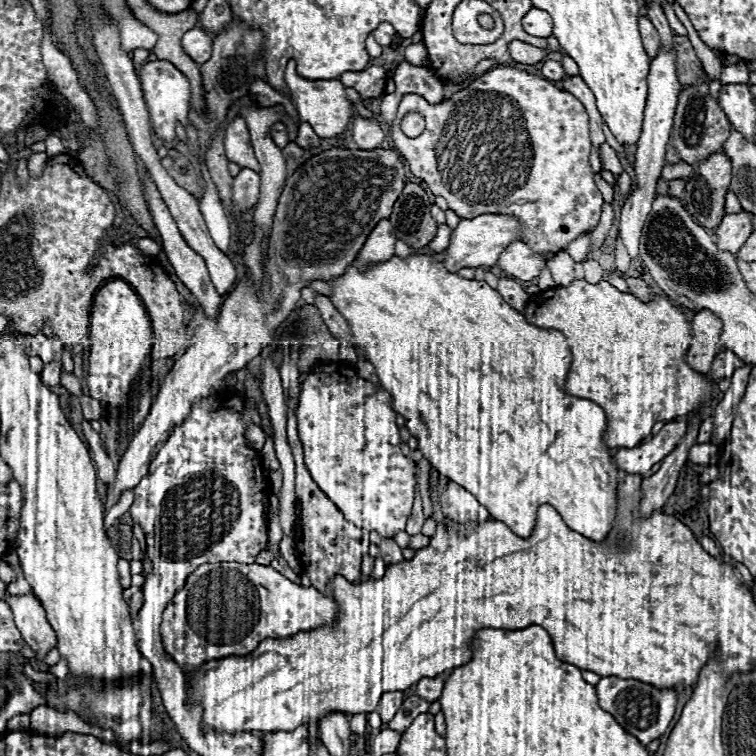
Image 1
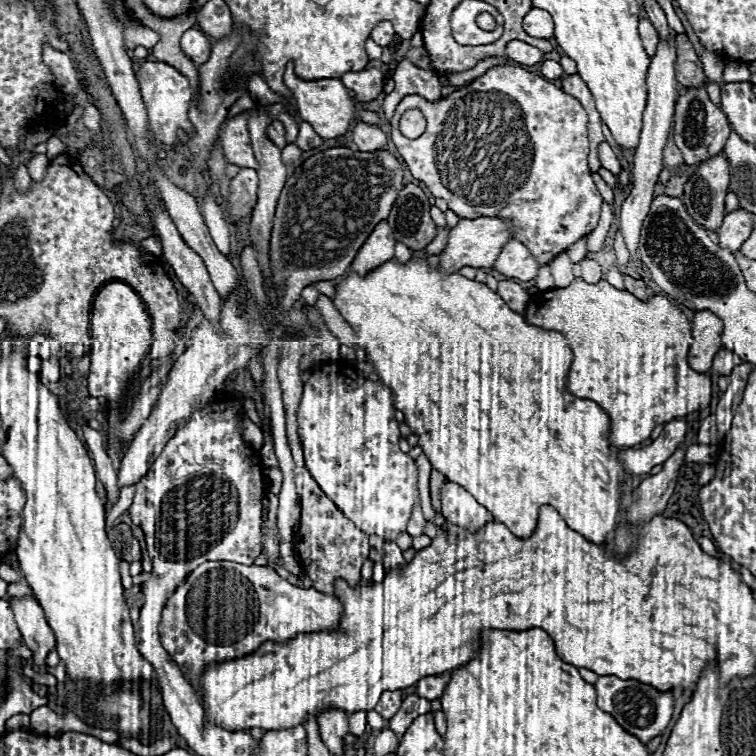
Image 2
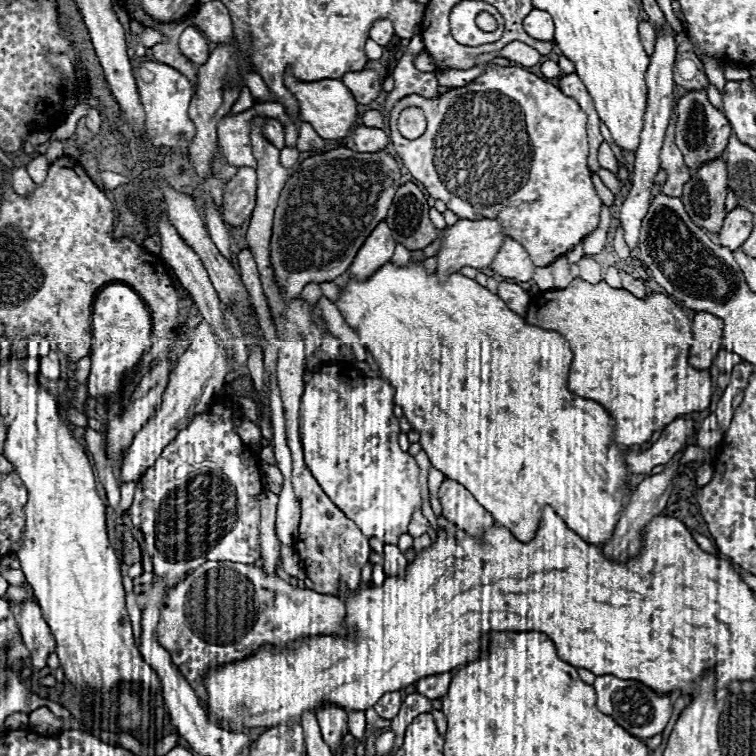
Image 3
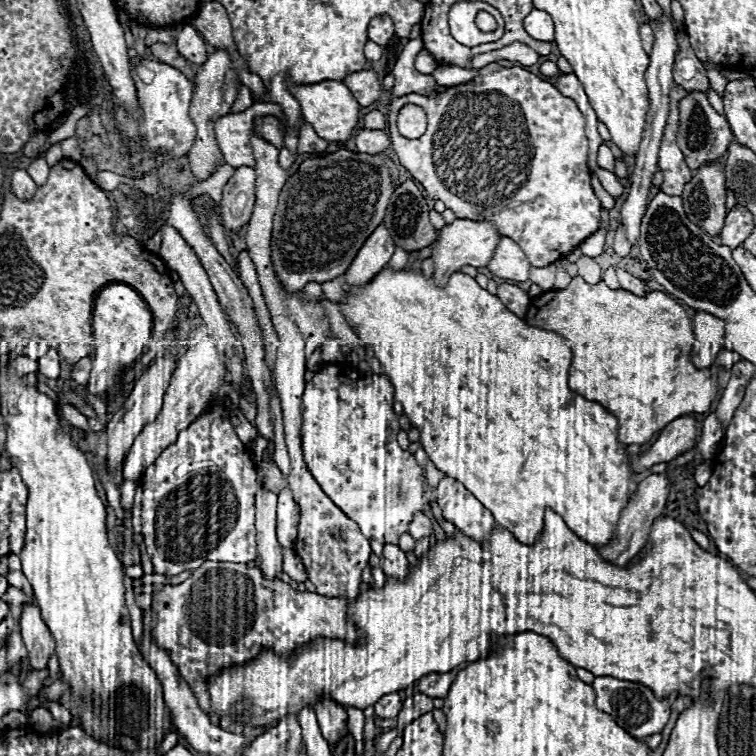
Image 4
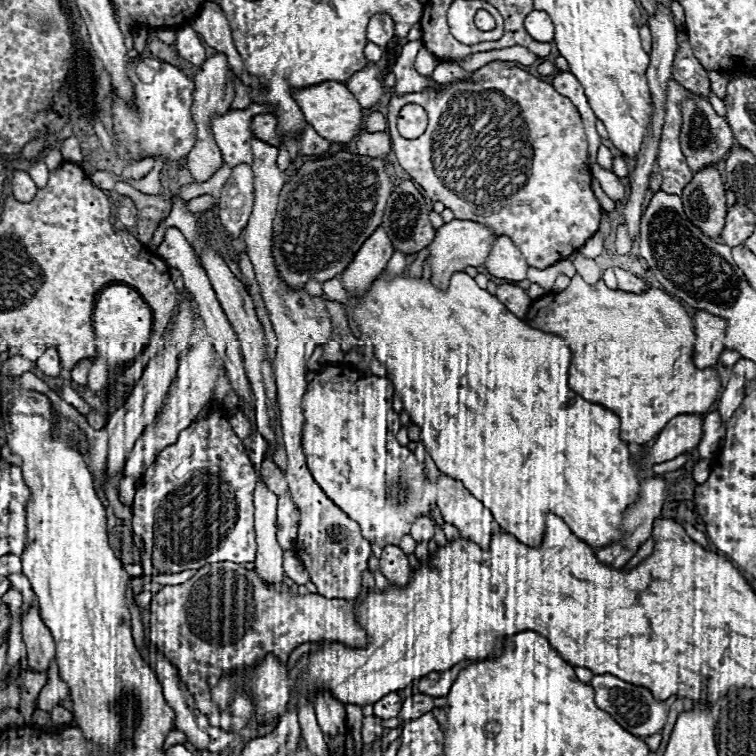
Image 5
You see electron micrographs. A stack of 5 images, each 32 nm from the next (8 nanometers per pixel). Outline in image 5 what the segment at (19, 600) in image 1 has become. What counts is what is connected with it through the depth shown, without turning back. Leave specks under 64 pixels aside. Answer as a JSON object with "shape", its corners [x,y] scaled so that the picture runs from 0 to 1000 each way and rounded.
{"shape":[[[40,804],[29,815],[29,839],[37,860],[37,881],[42,889],[63,889],[66,876],[74,868],[74,854],[66,833],[53,820],[50,804]]]}

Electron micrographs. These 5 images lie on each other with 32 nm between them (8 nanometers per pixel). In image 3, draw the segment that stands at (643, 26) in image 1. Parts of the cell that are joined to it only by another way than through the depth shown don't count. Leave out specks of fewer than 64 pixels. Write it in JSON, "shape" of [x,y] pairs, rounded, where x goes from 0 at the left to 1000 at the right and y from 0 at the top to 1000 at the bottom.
{"shape":[[[847,29],[847,50],[849,50],[852,66],[857,71],[862,71],[865,69],[865,56],[868,56],[868,42],[865,42],[865,34],[860,29]]]}

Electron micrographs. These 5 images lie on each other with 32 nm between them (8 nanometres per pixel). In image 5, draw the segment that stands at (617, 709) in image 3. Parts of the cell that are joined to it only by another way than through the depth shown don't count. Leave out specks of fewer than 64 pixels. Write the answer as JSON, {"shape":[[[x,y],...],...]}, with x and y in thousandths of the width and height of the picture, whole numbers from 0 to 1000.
{"shape":[[[796,892],[796,894],[783,894],[780,907],[786,910],[788,918],[788,934],[799,942],[804,942],[823,963],[828,963],[831,968],[841,971],[841,974],[857,974],[857,971],[868,971],[876,966],[876,960],[881,958],[881,931],[878,929],[865,929],[862,918],[849,910],[849,907],[839,907],[833,902],[825,902],[815,894],[807,892]]]}

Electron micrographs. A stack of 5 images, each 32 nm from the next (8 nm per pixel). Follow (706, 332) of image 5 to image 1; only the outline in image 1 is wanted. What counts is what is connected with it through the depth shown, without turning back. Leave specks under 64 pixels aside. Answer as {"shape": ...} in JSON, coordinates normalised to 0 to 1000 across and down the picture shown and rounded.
{"shape":[[[939,410],[921,413],[915,423],[915,458],[907,471],[907,479],[915,489],[926,495],[934,495],[939,489],[944,471],[955,463],[952,437],[955,426]]]}

